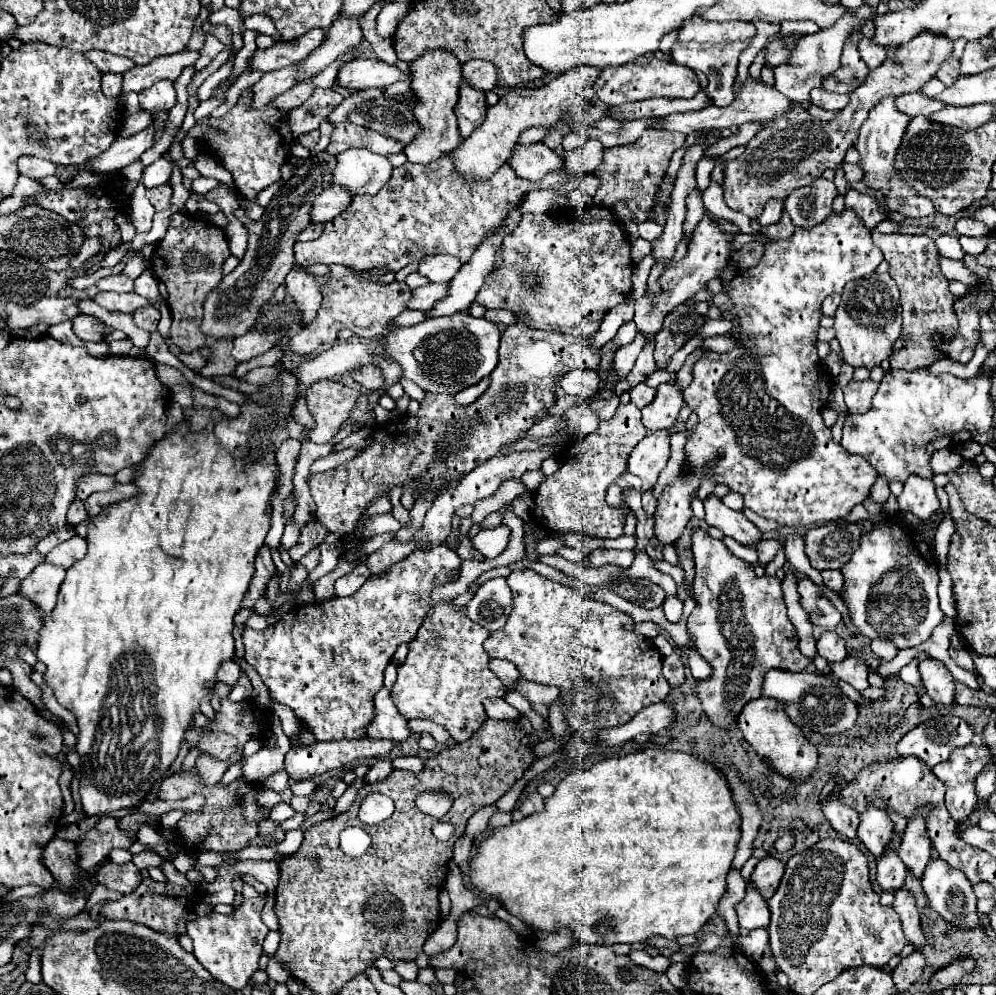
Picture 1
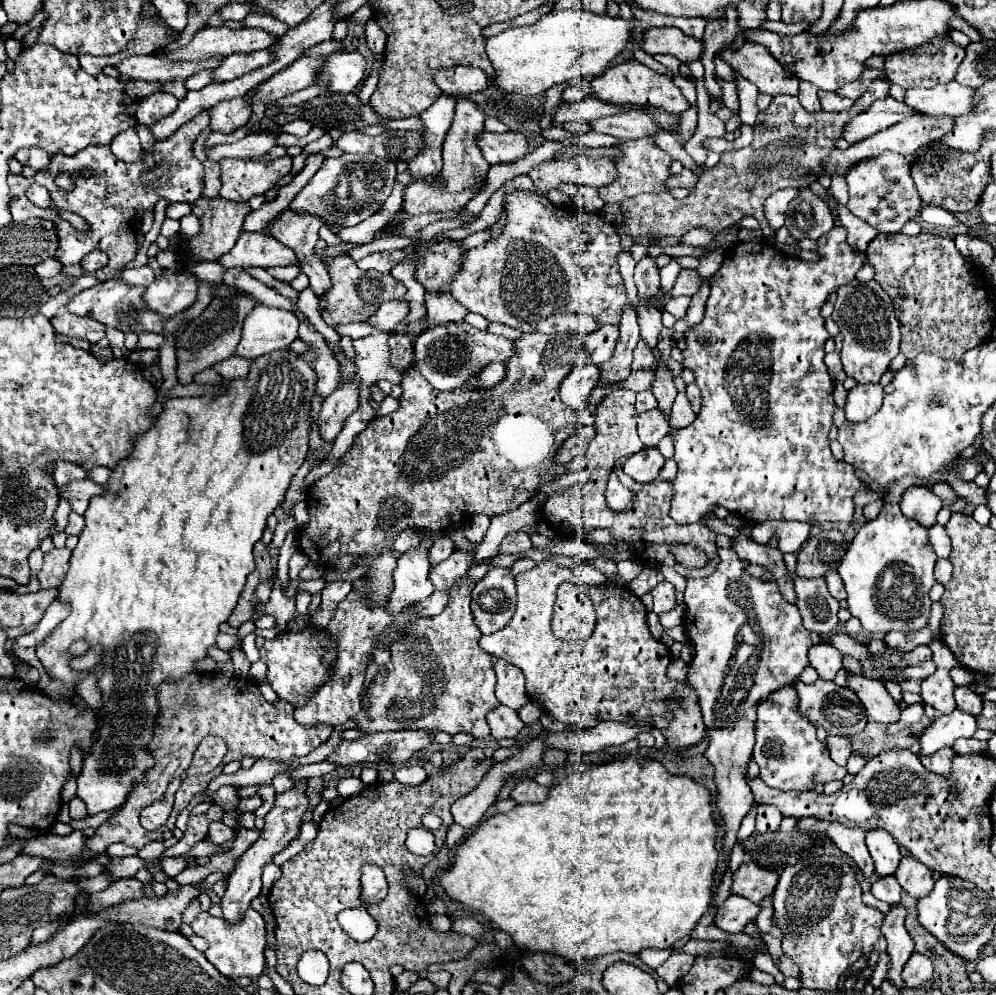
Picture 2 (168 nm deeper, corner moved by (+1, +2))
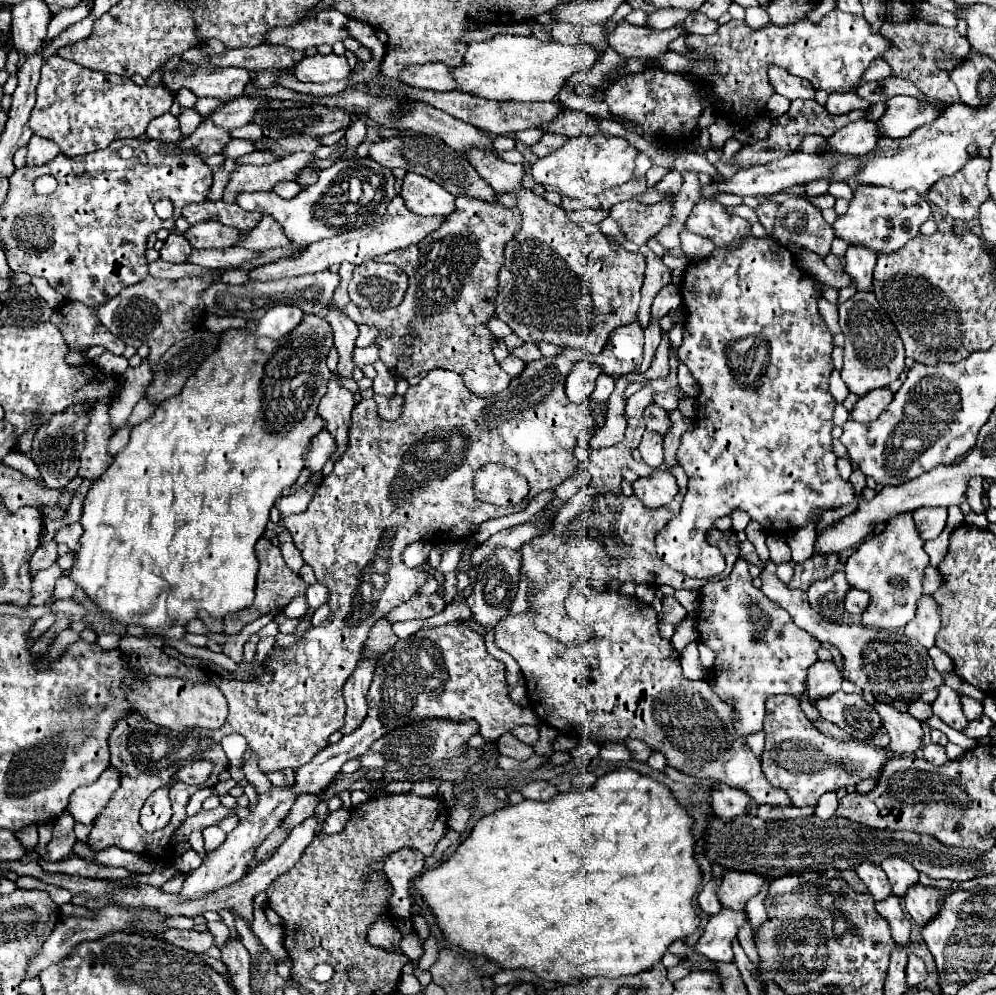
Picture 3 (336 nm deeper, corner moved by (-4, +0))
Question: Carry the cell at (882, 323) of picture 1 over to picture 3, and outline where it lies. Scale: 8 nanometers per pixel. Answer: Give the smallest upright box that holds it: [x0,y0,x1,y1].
[840,292,904,398]

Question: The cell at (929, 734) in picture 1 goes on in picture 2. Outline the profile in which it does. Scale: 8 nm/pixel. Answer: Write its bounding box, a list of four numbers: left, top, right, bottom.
[919,710,977,756]

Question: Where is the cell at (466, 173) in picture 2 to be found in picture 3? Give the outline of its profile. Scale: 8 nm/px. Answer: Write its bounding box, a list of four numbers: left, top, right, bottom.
[332,196,522,398]

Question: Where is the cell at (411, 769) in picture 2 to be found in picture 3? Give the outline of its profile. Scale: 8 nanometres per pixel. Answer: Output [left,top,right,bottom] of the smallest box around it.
[412,780,438,798]

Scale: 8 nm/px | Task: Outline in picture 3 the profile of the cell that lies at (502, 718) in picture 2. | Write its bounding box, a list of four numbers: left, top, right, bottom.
[496,732,534,760]

